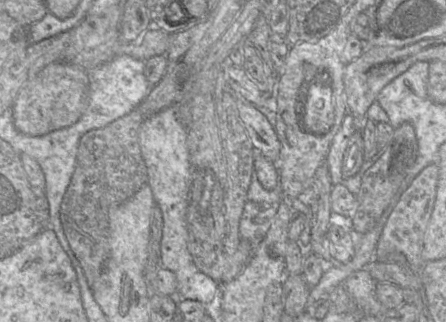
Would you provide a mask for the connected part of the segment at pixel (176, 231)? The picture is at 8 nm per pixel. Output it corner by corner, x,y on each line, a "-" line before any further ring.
170,106
147,118
141,124
139,144
148,172
155,204
163,215
160,240
161,268
173,272
177,279
177,292
184,300
193,300
203,305
214,299
221,302
221,286
196,267
187,247
186,213
189,205
191,162
187,145
186,126
178,118
177,106

